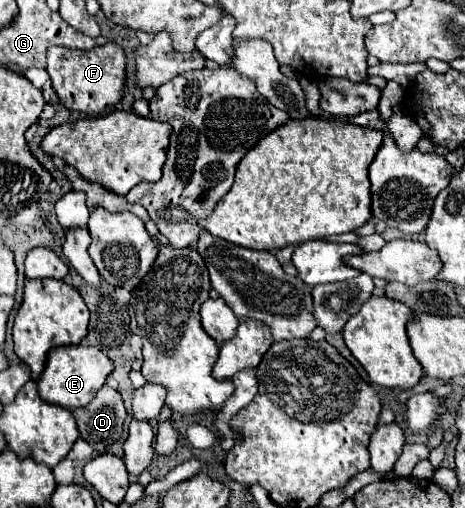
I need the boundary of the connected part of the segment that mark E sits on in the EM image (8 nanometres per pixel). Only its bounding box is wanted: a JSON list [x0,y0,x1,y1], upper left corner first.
[37,344,113,410]

